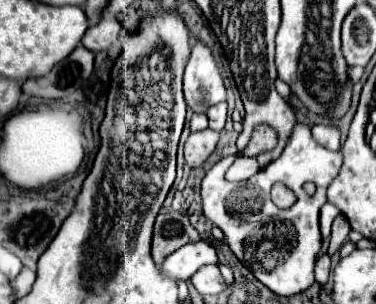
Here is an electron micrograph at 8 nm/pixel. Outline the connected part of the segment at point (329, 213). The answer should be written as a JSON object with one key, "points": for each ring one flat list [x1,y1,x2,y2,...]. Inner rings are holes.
{"points":[[325,203,323,205,323,209,321,209,321,235,323,235,323,239,329,239,329,235,331,235,331,223,333,223,333,219,339,213,341,211,333,203]]}

